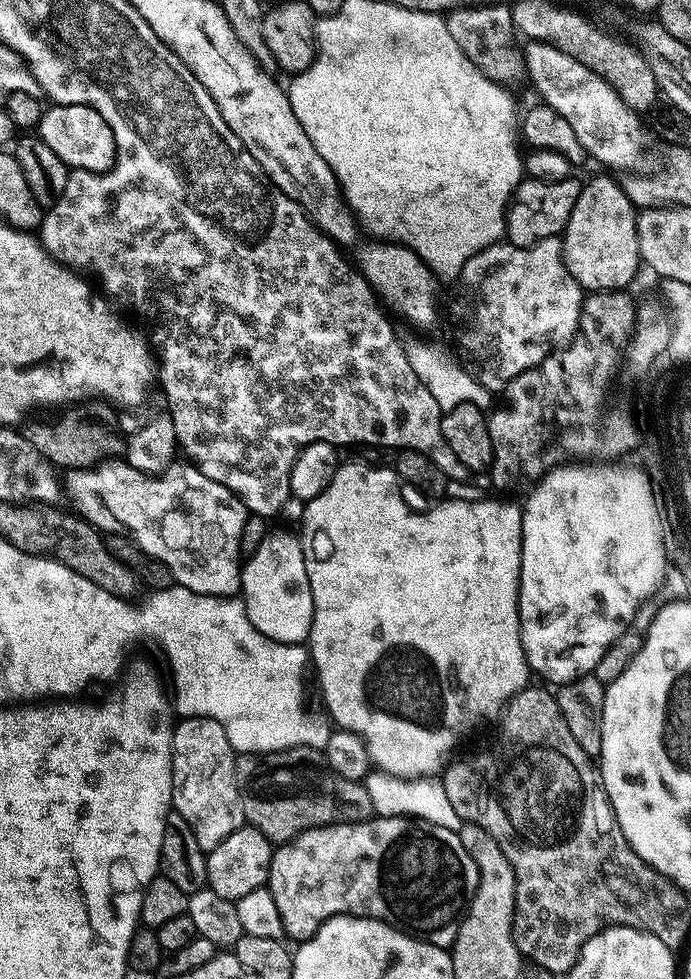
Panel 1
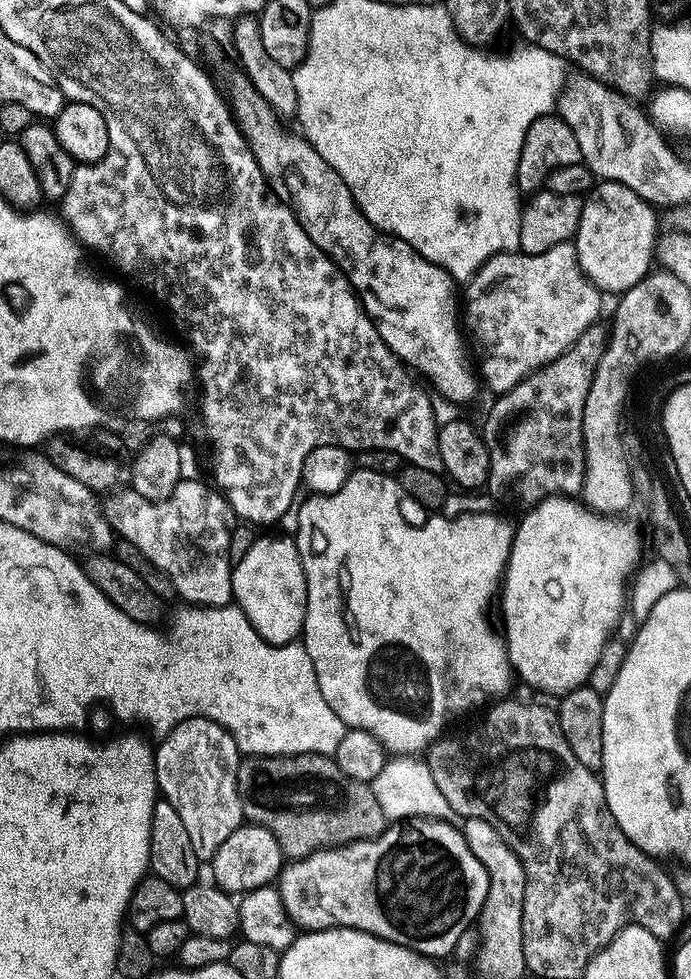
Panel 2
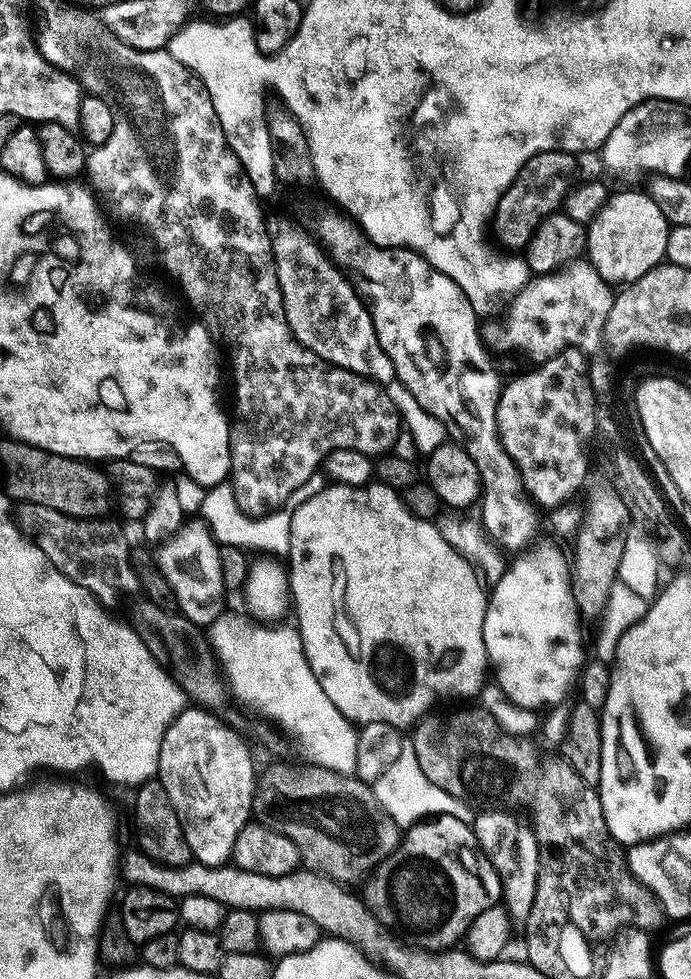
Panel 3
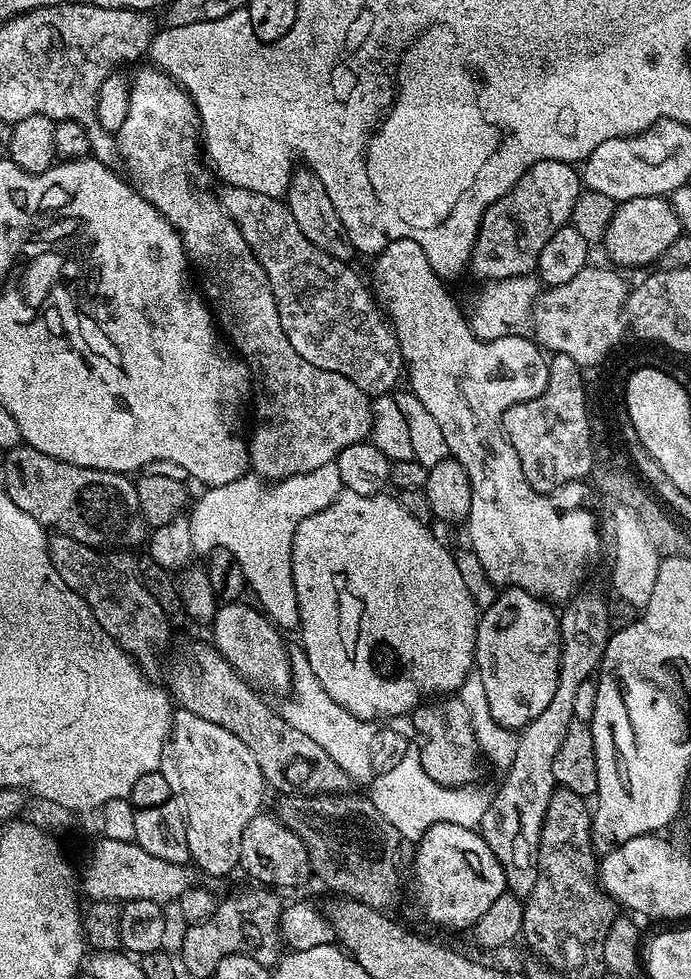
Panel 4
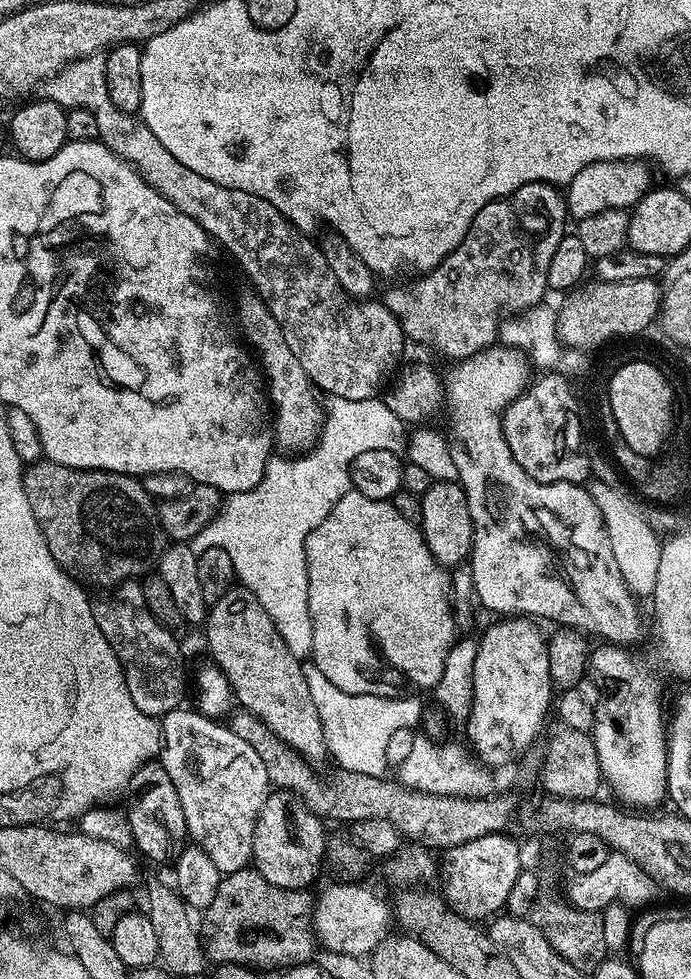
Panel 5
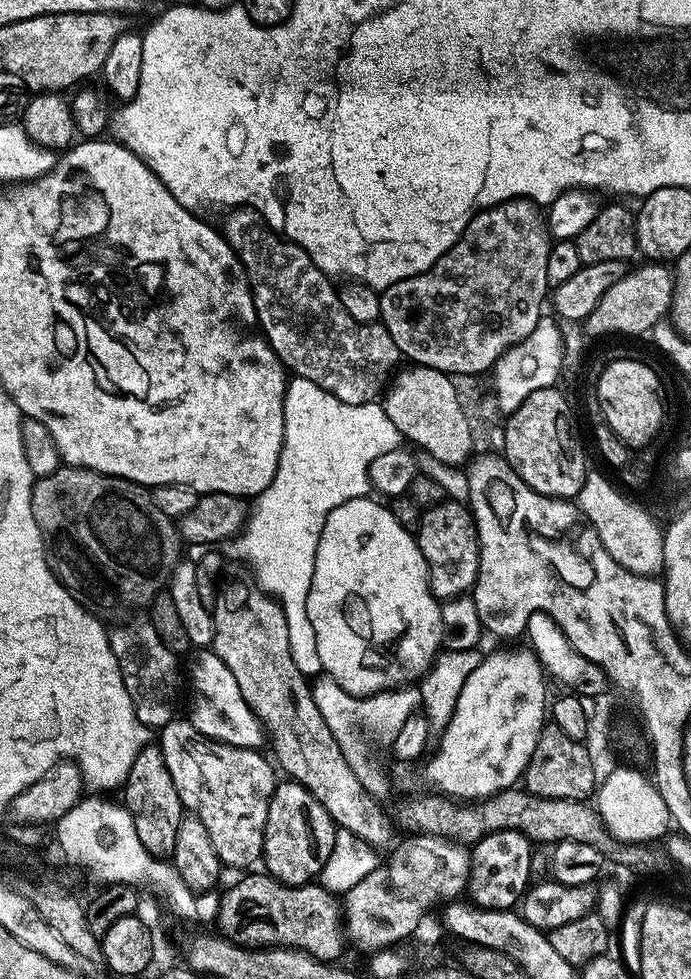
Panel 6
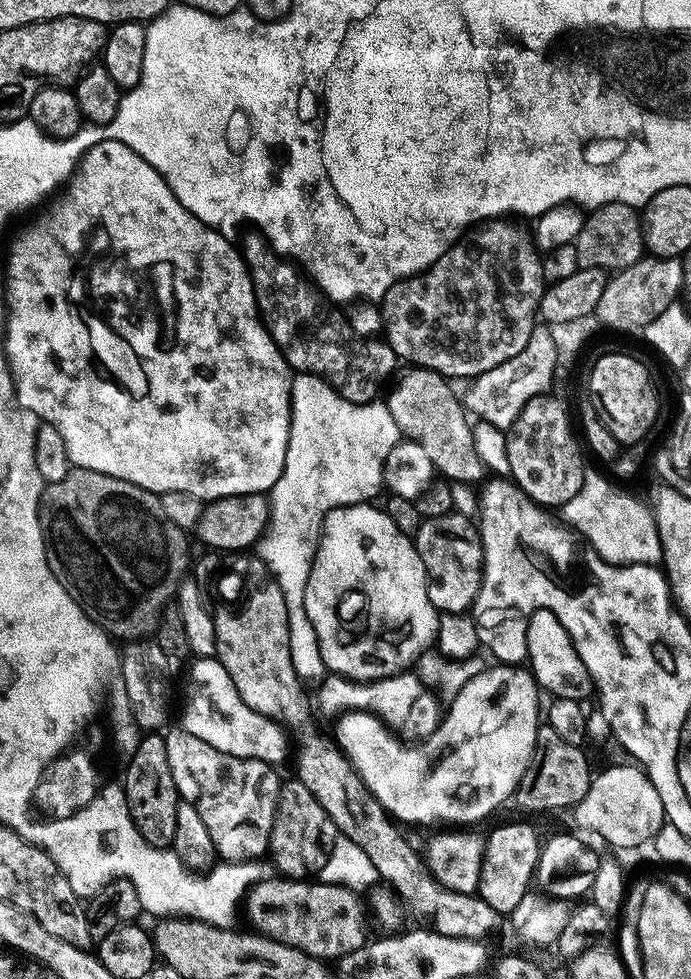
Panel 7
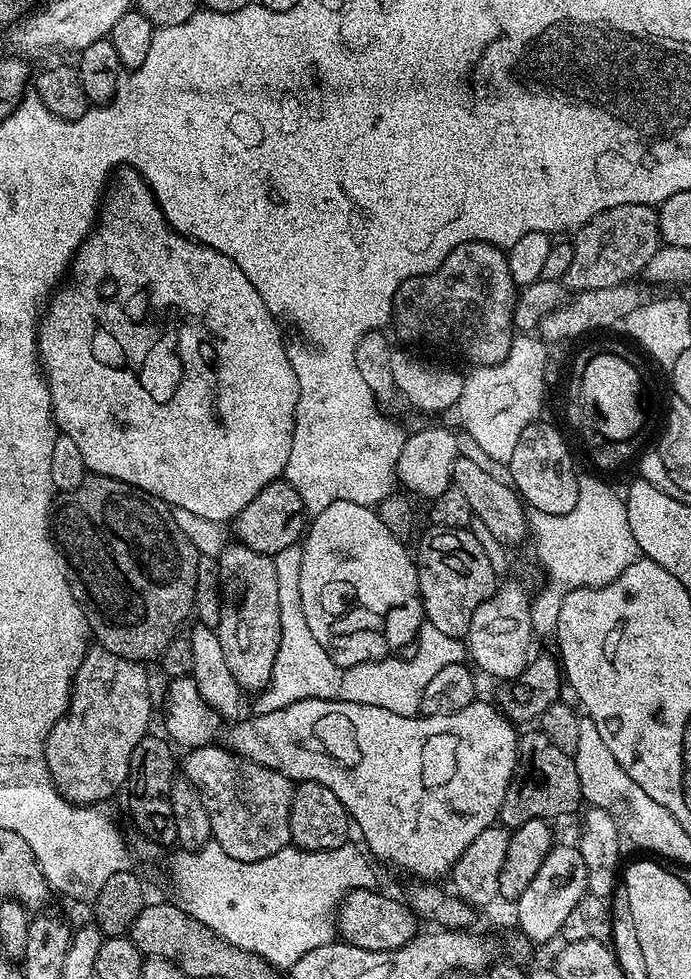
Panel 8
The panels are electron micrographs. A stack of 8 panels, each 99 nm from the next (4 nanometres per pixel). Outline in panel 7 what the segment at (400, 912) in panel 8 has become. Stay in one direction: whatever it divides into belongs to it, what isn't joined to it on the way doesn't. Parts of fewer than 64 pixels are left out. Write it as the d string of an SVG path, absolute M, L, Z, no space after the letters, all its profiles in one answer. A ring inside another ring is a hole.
M265 879L263 882L255 885L246 896L246 908L248 904L249 914L252 915L253 920L261 927L259 929L265 935L271 937L272 940L289 944L291 948L296 948L299 952L305 952L307 956L315 956L321 962L329 962L328 960L334 959L335 956L347 958L369 943L368 916L364 913L364 906L366 910L366 904L365 901L364 904L360 901L361 893L359 891L346 888L342 884L313 882L311 879L272 879Z

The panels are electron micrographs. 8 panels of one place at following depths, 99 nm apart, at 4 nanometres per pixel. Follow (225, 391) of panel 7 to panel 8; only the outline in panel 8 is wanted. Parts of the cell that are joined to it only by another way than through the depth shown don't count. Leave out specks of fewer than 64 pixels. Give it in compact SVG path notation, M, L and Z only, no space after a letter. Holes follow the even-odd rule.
M124 170L119 173L119 176L120 181L118 181L117 184L115 181L115 183L107 189L106 195L102 200L102 207L98 212L98 223L95 229L89 232L83 242L81 242L80 248L72 260L72 267L66 279L63 281L62 286L56 289L51 299L47 301L46 311L43 313L38 325L38 359L43 371L46 373L50 398L52 399L52 415L58 425L59 431L65 436L74 438L78 450L82 450L82 458L89 473L97 476L109 476L115 480L126 482L135 488L141 488L143 492L157 496L172 508L182 507L185 510L192 511L193 514L198 514L201 518L217 522L231 522L236 519L236 515L238 515L244 507L250 502L254 502L254 498L264 487L272 483L272 481L283 477L284 467L288 464L292 435L294 434L294 426L296 425L296 407L300 401L300 387L298 386L298 378L292 369L292 356L290 352L284 349L284 336L280 333L279 326L276 325L276 323L278 323L277 317L266 306L266 302L262 302L262 294L258 294L258 290L254 290L250 278L246 278L246 274L242 274L242 270L230 258L226 258L226 254L214 250L208 244L199 244L196 240L190 240L181 232L173 230L173 228L168 225L168 220L162 214L162 210L156 201L156 196L152 193L148 183L141 178L139 172L135 170Z

